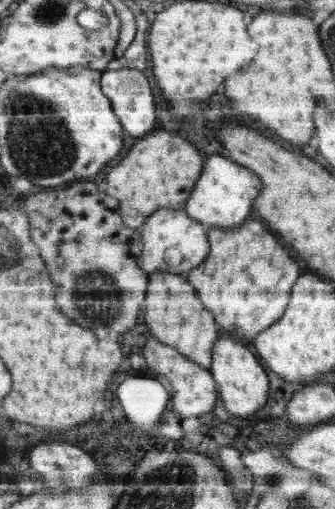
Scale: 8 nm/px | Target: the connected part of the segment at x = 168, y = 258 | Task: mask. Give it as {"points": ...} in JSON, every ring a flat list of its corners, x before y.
{"points":[[184,208,158,209,146,219,144,225,136,229,143,241,138,267,147,275,156,271,185,275,186,271,200,265,210,252,207,237,209,228,207,224,200,224,192,217,188,217]]}

